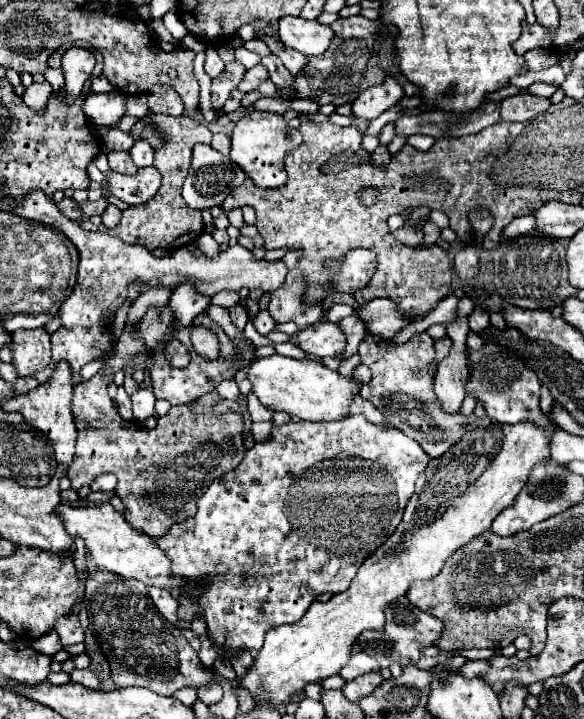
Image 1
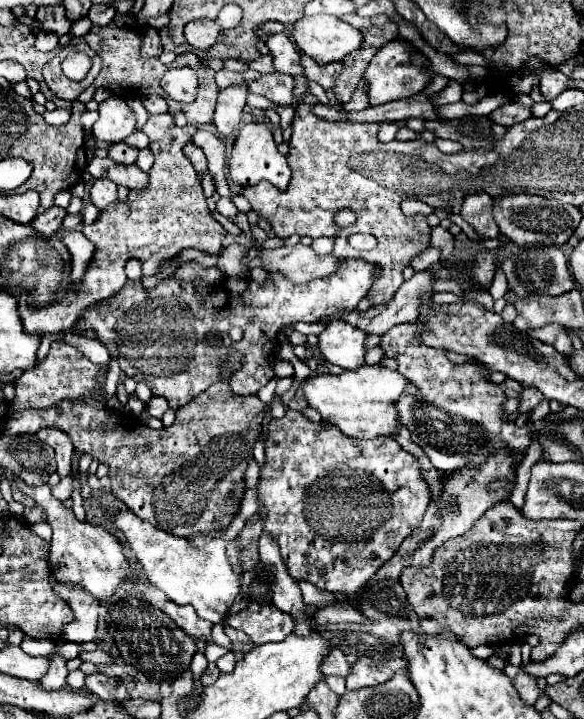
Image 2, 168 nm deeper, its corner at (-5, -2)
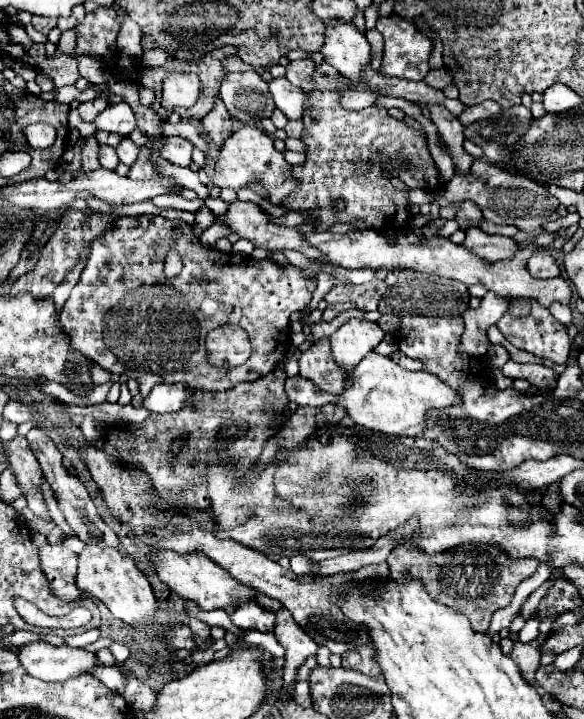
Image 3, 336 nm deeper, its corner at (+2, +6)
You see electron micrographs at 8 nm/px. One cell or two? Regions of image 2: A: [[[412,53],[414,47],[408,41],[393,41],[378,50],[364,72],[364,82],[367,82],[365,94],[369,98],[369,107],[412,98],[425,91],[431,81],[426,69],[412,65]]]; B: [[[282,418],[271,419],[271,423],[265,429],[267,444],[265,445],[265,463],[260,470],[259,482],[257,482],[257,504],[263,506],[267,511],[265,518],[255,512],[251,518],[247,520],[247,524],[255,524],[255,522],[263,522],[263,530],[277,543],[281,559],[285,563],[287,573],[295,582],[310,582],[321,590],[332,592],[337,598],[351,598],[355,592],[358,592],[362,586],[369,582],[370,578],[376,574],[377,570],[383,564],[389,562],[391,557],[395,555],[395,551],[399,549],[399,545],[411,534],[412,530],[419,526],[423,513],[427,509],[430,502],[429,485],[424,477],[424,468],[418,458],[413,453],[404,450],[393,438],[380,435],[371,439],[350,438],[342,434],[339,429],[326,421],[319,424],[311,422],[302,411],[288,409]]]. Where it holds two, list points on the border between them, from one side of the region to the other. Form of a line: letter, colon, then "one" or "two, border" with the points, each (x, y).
A: one
B: one

